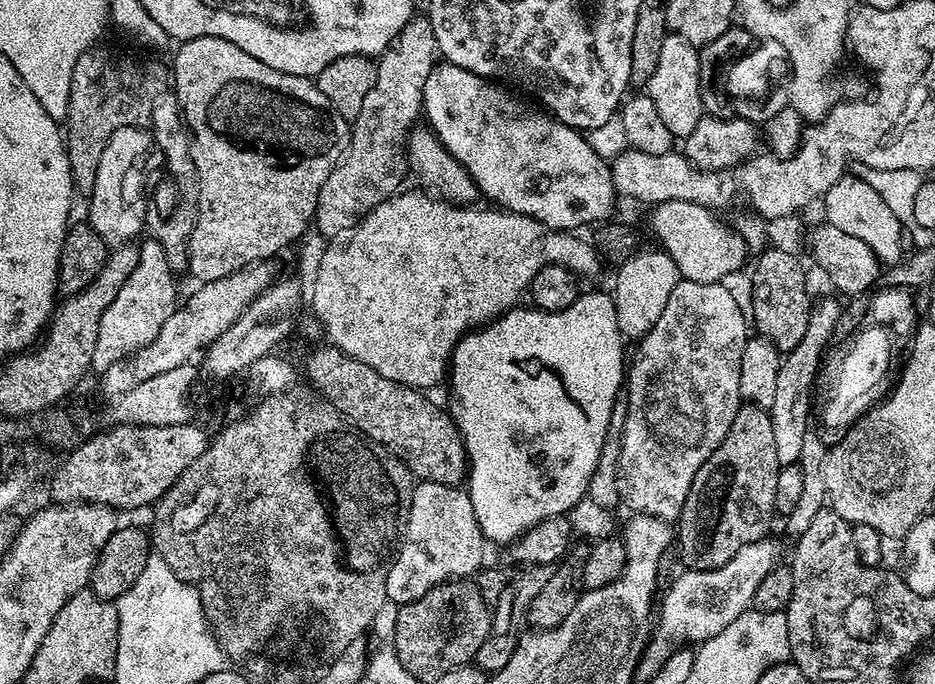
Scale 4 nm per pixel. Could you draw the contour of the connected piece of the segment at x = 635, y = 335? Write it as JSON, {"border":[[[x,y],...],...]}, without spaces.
{"border":[[[640,250],[624,264],[619,265],[616,276],[616,313],[620,333],[629,341],[639,342],[652,329],[654,322],[662,318],[662,310],[666,310],[666,301],[670,298],[670,290],[682,278],[680,268],[671,256],[663,250],[645,252]]]}

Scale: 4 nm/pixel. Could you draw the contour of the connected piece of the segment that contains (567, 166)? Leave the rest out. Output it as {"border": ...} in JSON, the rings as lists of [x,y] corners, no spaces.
{"border":[[[438,62],[430,70],[430,78],[426,78],[422,112],[428,116],[432,131],[450,154],[466,166],[477,187],[493,200],[489,200],[493,205],[561,230],[576,230],[579,224],[592,224],[595,220],[607,221],[618,201],[611,163],[594,150],[583,131],[566,126],[527,99],[511,96],[507,90],[491,79],[462,70],[462,66]]]}

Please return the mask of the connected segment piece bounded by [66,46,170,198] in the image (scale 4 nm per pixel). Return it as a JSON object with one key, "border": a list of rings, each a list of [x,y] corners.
{"border":[[[93,46],[81,54],[78,62],[74,62],[74,74],[70,78],[70,106],[66,121],[68,161],[72,187],[84,198],[92,195],[98,162],[110,134],[126,126],[148,128],[154,106],[170,84],[169,69],[165,65],[163,68],[158,61],[143,60],[116,48],[100,47]]]}

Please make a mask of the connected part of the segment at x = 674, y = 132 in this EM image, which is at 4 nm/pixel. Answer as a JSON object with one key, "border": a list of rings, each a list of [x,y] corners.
{"border":[[[670,34],[662,42],[662,54],[658,54],[658,67],[650,74],[646,85],[646,95],[658,106],[666,126],[673,138],[685,138],[706,113],[700,93],[700,54],[697,45],[681,36]]]}

